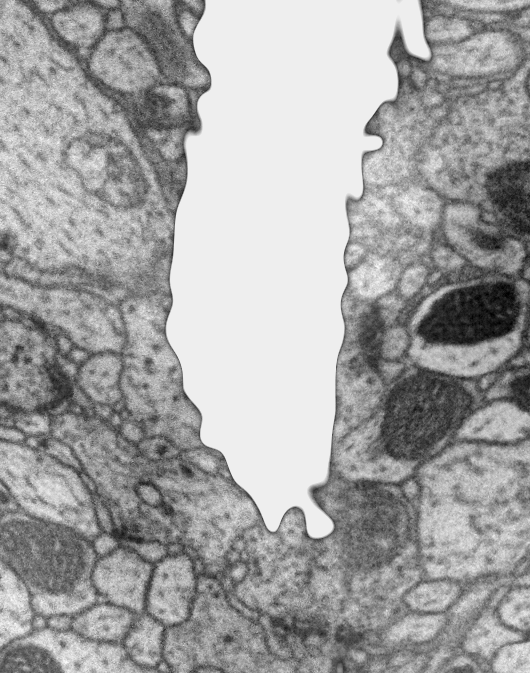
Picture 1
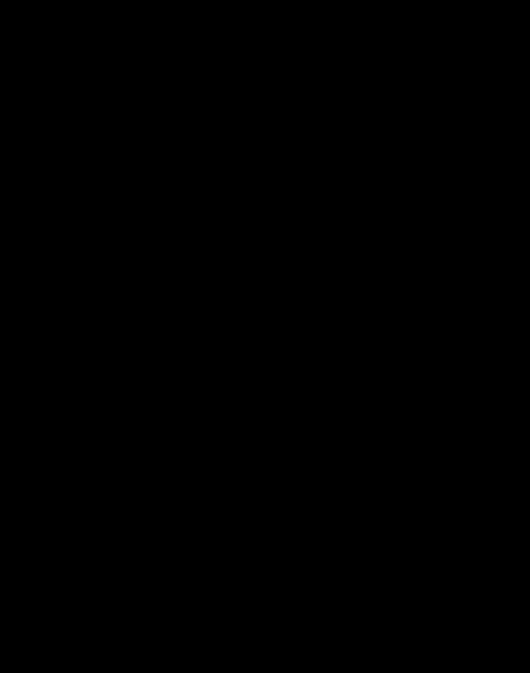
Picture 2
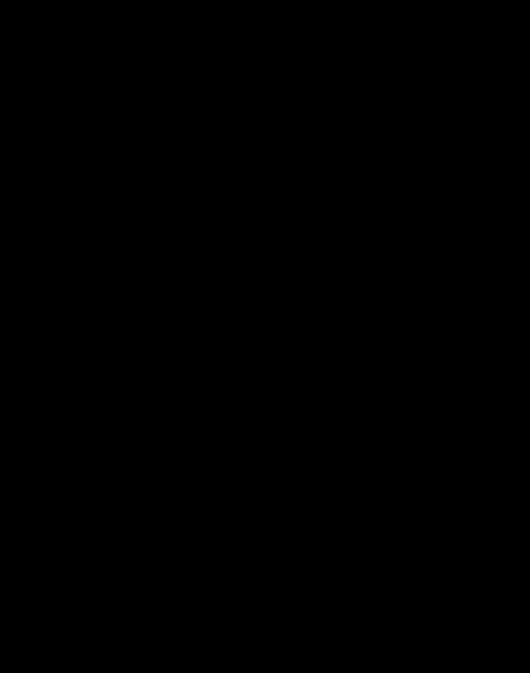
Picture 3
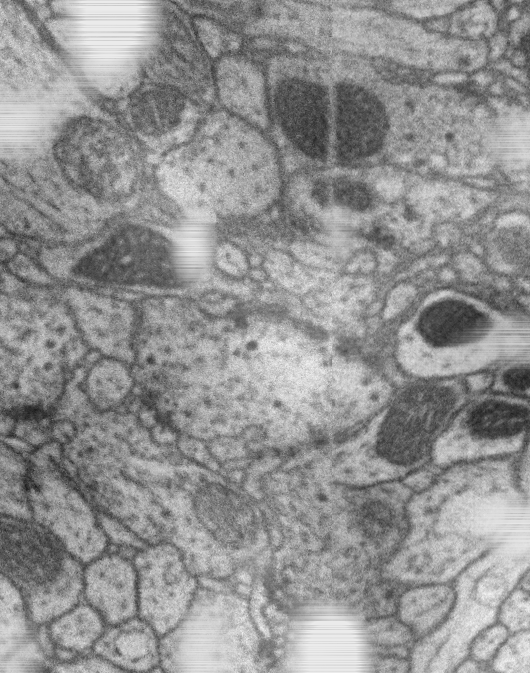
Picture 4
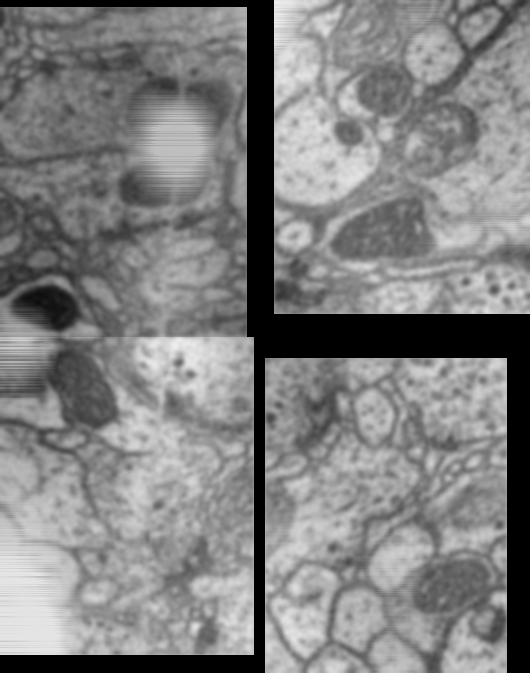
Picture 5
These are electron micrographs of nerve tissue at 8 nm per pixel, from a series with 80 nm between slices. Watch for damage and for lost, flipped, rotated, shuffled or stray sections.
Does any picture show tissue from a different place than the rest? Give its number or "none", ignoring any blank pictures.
none

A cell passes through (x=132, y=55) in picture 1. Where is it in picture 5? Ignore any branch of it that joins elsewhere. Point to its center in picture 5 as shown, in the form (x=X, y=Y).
(x=434, y=55)

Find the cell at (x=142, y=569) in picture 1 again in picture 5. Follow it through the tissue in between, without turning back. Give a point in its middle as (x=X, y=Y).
(x=360, y=613)

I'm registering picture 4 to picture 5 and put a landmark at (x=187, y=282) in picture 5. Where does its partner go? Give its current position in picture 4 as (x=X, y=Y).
(x=310, y=288)

